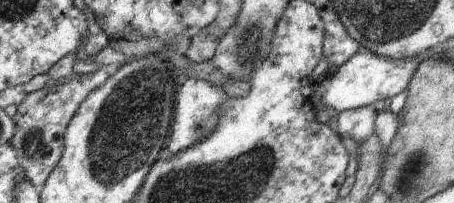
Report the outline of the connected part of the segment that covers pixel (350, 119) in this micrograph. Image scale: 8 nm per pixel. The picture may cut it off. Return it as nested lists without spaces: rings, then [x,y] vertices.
[[[366,105],[355,109],[340,111],[337,117],[338,136],[348,136],[357,146],[373,133],[376,106]]]

